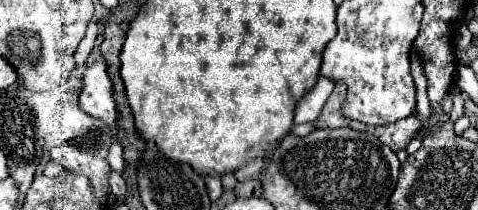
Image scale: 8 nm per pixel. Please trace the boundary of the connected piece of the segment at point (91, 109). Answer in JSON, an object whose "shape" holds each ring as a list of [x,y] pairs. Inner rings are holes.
{"shape":[[[103,59],[95,61],[91,67],[85,69],[83,89],[79,93],[79,105],[91,117],[103,119],[105,123],[115,127],[117,107],[113,99],[113,85],[107,75],[107,65]]]}

